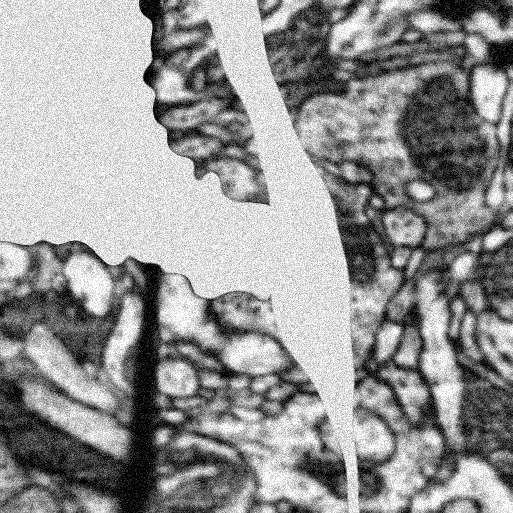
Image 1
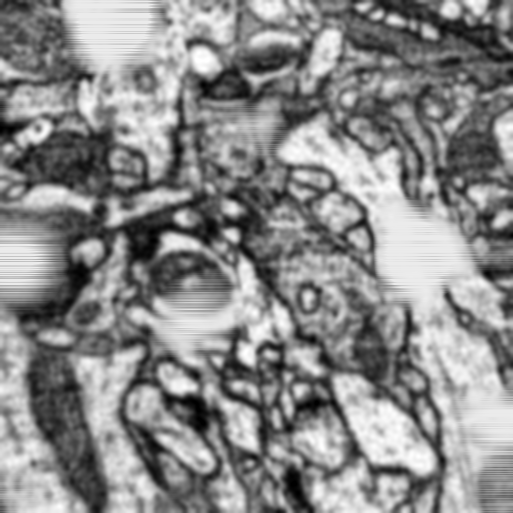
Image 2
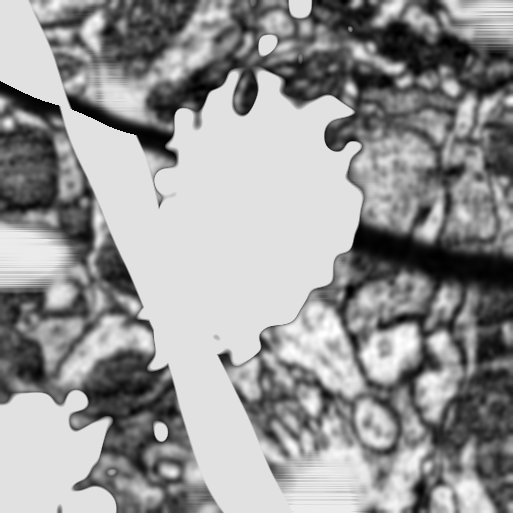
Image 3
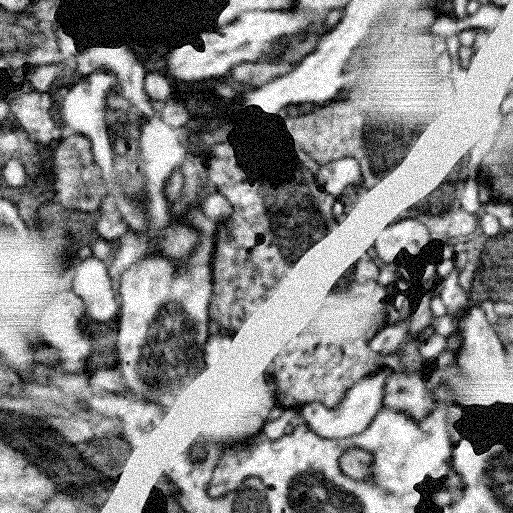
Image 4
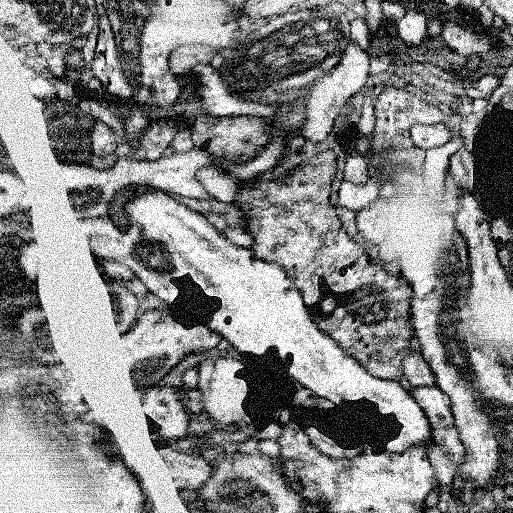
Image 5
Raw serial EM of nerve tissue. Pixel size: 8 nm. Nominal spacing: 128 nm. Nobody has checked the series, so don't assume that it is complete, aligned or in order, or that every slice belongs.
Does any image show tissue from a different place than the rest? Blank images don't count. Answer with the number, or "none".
none

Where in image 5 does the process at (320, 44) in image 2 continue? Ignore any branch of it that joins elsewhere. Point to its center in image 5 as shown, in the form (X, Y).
(327, 102)

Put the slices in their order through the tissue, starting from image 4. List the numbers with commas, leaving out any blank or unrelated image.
4, 1, 3, 5, 2

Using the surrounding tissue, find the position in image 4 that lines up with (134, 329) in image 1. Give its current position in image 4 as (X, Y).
(144, 324)

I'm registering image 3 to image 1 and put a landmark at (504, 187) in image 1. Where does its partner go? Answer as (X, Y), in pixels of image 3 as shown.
(498, 194)

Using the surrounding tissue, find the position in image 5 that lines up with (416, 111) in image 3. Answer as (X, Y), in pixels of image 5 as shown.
(422, 75)

